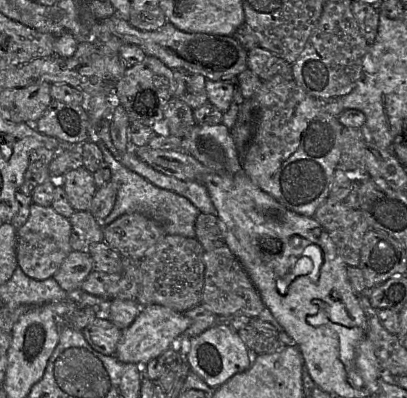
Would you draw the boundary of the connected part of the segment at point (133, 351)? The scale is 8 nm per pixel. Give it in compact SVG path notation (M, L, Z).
M162 305L142 306L133 323L122 330L114 355L124 363L145 365L151 359L160 357L168 349L176 347L190 325L191 320L184 313Z

